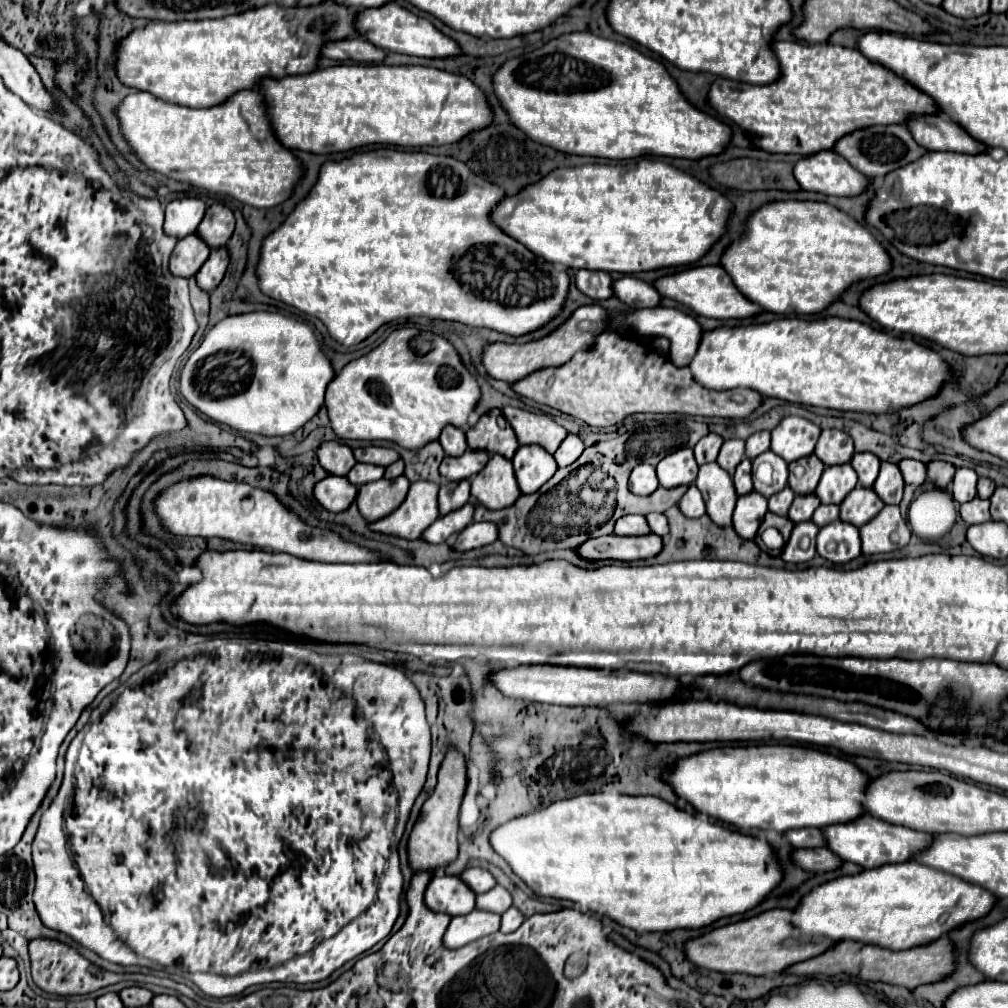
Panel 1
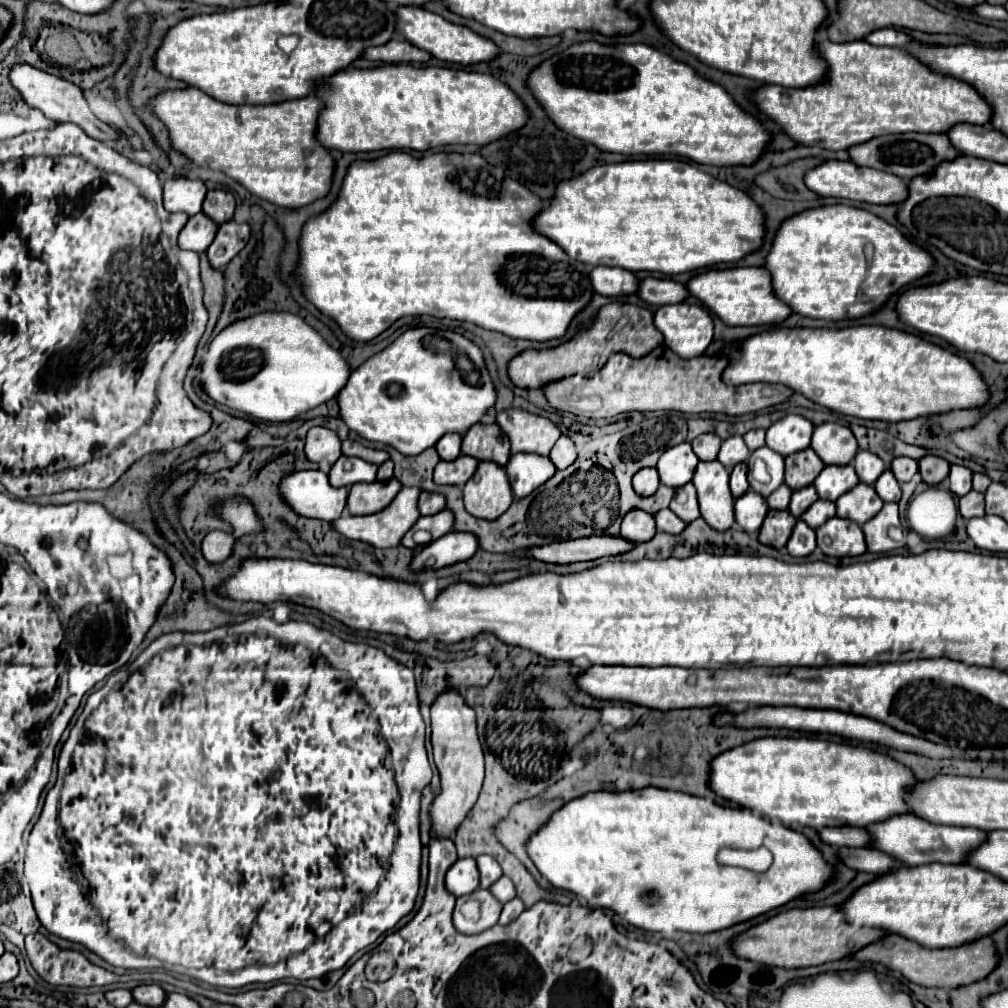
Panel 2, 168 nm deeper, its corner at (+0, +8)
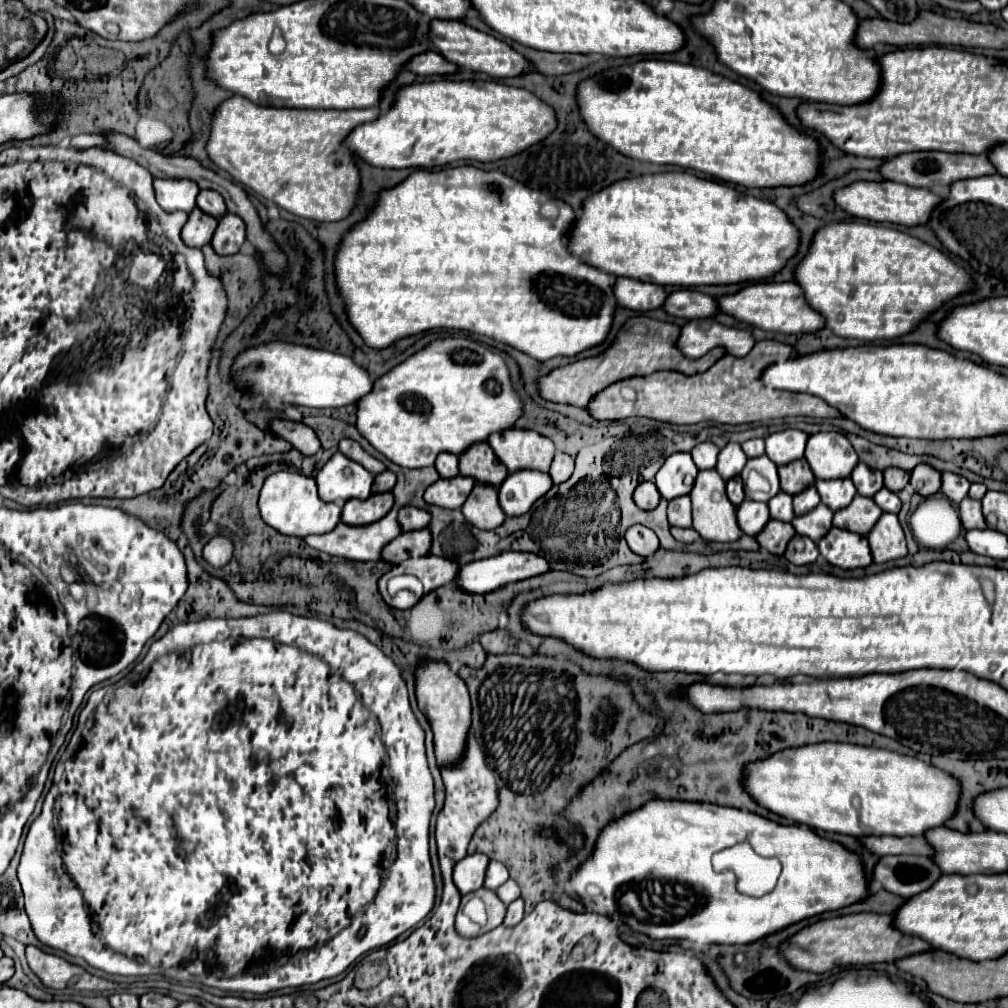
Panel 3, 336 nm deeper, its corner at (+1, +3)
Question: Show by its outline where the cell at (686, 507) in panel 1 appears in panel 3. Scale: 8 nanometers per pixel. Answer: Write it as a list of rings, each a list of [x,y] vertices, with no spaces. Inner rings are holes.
[[[679,496],[669,502],[667,508],[669,524],[679,526],[679,528],[691,528],[691,498],[689,496]]]

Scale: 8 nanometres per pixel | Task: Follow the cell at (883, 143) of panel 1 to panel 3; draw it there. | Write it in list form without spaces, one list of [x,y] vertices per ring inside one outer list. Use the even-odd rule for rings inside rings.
[[[905,152],[885,160],[879,166],[879,174],[885,180],[903,182],[907,186],[919,186],[933,190],[935,186],[947,186],[951,180],[963,180],[967,176],[987,176],[995,172],[985,154],[949,154],[949,152]]]

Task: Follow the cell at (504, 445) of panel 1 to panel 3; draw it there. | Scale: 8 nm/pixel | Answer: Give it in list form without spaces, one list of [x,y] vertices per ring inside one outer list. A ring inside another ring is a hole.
[[[489,442],[471,444],[459,456],[459,472],[463,476],[473,476],[477,482],[493,486],[503,482],[509,474],[505,464],[501,464],[501,460],[495,456],[493,448],[489,448]]]

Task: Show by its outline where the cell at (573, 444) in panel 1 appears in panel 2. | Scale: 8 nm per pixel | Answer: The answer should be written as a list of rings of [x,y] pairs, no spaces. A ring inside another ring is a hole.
[[[560,437],[558,441],[556,441],[556,445],[552,447],[552,451],[550,451],[550,461],[556,465],[556,469],[564,469],[564,467],[568,467],[568,465],[572,465],[574,461],[576,461],[576,451],[574,451],[574,443],[572,443],[572,439],[568,439],[568,437]]]

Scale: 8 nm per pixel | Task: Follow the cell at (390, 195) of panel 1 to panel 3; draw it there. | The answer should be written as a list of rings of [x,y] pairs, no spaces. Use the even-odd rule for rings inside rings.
[[[467,164],[455,166],[455,168],[443,168],[439,172],[415,170],[401,184],[381,190],[377,194],[373,210],[369,210],[369,214],[361,222],[357,222],[351,230],[347,230],[343,234],[343,238],[337,246],[337,252],[335,252],[335,260],[333,260],[337,292],[345,304],[345,312],[347,312],[351,326],[359,332],[363,342],[375,350],[387,348],[395,340],[415,334],[415,332],[425,332],[431,328],[449,328],[449,330],[467,330],[467,332],[483,334],[497,342],[509,344],[541,362],[549,360],[553,356],[575,356],[591,346],[601,344],[609,332],[613,312],[617,308],[617,302],[611,292],[611,284],[613,284],[615,276],[603,274],[601,270],[583,264],[581,260],[573,258],[567,252],[565,234],[571,228],[575,214],[565,202],[557,200],[557,218],[545,218],[543,206],[547,202],[549,202],[547,196],[543,196],[541,192],[535,192],[535,190],[529,190],[527,186],[523,186],[521,182],[509,178],[507,174],[503,174],[499,170],[487,172],[487,170],[481,170],[475,166],[467,166]]]

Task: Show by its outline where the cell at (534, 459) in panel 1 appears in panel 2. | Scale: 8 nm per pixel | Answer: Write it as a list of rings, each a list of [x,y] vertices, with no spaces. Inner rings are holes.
[[[532,453],[512,455],[506,465],[506,475],[516,499],[530,495],[536,487],[544,485],[554,473],[556,467],[548,457]]]

